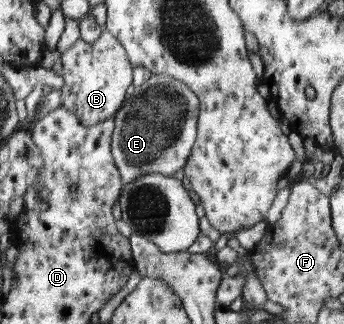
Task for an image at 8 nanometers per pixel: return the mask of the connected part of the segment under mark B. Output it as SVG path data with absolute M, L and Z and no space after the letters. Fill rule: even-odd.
M108 29L96 42L80 38L61 55L65 86L62 88L63 107L73 112L84 126L94 126L115 117L125 105L126 90L134 83L135 66L122 41Z

